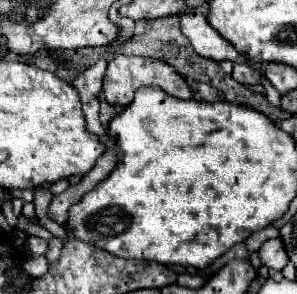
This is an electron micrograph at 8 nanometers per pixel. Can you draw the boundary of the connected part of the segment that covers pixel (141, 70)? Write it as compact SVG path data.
M118 55L118 57L114 57L114 59L108 63L108 69L106 69L106 75L104 75L102 93L104 93L104 99L106 99L110 105L126 107L126 105L134 99L134 93L136 93L140 87L158 87L158 89L162 89L164 93L168 93L168 95L172 95L172 97L178 97L178 99L190 99L190 97L192 97L192 91L190 91L188 83L184 81L184 77L180 77L180 75L178 75L170 65L166 65L164 61L148 59L148 57L124 57L124 55Z

